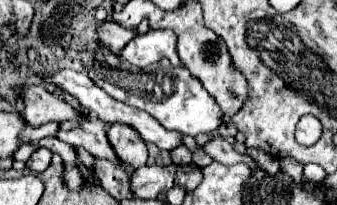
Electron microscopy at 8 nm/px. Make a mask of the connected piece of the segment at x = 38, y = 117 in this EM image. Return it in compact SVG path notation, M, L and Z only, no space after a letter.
M35 84L21 90L25 100L25 116L31 126L41 126L47 122L65 122L65 120L85 120L87 114L75 110L59 96L45 90L43 84Z

